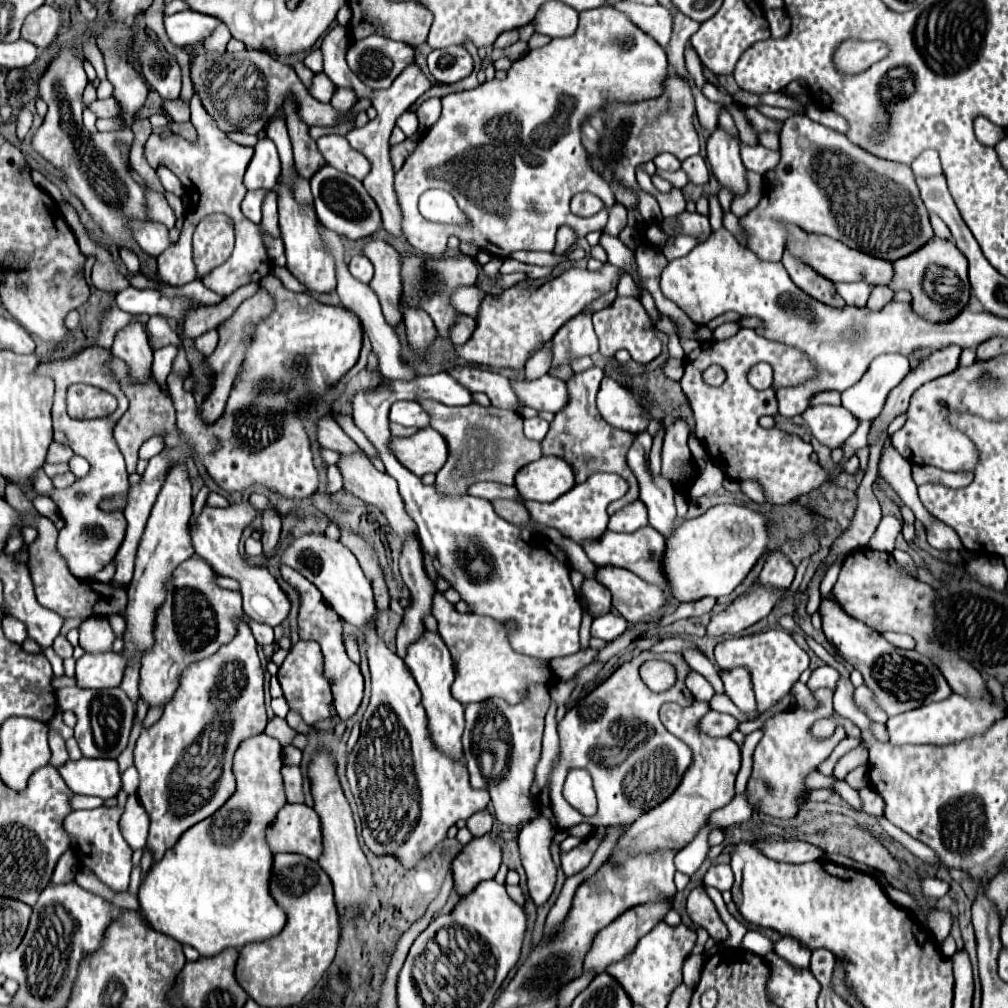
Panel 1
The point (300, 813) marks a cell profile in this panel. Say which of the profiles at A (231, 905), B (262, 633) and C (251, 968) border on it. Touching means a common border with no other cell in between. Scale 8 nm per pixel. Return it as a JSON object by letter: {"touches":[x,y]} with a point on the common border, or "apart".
{"A":{"touches":[268,826]},"B":"apart","C":{"touches":[297,853]}}

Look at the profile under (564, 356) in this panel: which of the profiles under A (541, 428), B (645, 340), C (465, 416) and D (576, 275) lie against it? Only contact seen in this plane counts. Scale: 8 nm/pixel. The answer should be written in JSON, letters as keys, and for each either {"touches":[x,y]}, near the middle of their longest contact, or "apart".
{"A":"apart","B":{"touches":[594,331]},"C":"apart","D":{"touches":[565,322]}}

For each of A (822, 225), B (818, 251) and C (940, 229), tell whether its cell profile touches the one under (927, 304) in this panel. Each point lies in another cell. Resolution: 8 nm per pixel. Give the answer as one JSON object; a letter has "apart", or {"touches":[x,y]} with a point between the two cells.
{"A":{"touches":[914,250]},"B":{"touches":[892,274]},"C":{"touches":[943,238]}}

